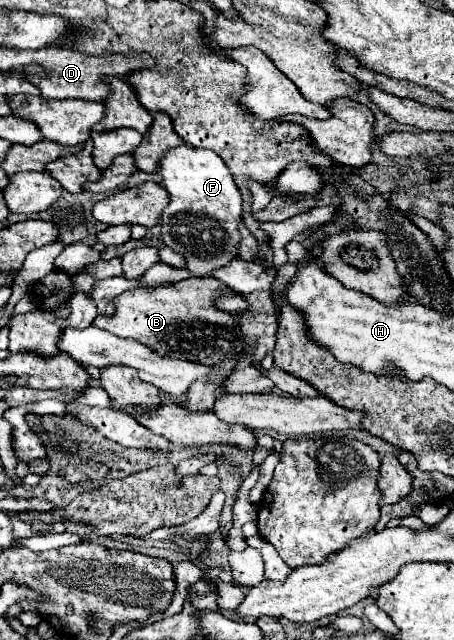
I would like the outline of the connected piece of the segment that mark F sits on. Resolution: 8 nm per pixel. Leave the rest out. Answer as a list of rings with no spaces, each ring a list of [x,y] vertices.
[[[181,145],[163,155],[159,169],[171,197],[161,215],[161,241],[185,257],[189,275],[213,275],[239,255],[241,243],[241,193],[229,167],[213,151]]]

